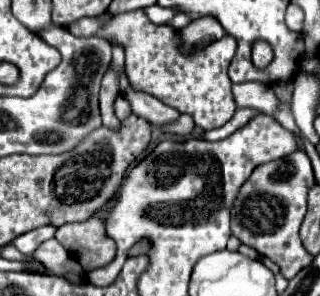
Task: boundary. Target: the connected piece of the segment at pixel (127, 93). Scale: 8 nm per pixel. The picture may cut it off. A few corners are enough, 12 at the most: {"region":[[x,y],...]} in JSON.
{"region":[[121,74],[121,96],[131,110],[153,126],[173,122],[179,112],[165,106],[151,94],[129,86],[127,74]]}

